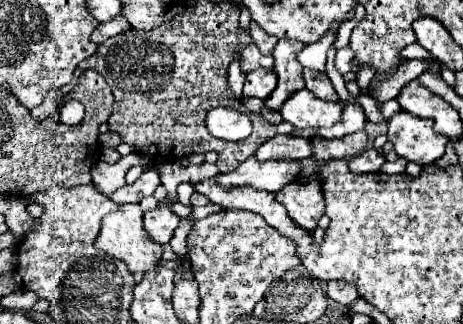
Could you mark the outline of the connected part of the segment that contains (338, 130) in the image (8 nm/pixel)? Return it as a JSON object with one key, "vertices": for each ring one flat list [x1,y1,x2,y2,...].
{"vertices":[[350,103,350,105,344,105,342,119,334,127,318,129,316,135,326,137,326,139,336,139,336,137,344,137,348,133,356,133,356,131,360,131,364,127,366,127,366,113,364,113,364,109,358,103]]}

